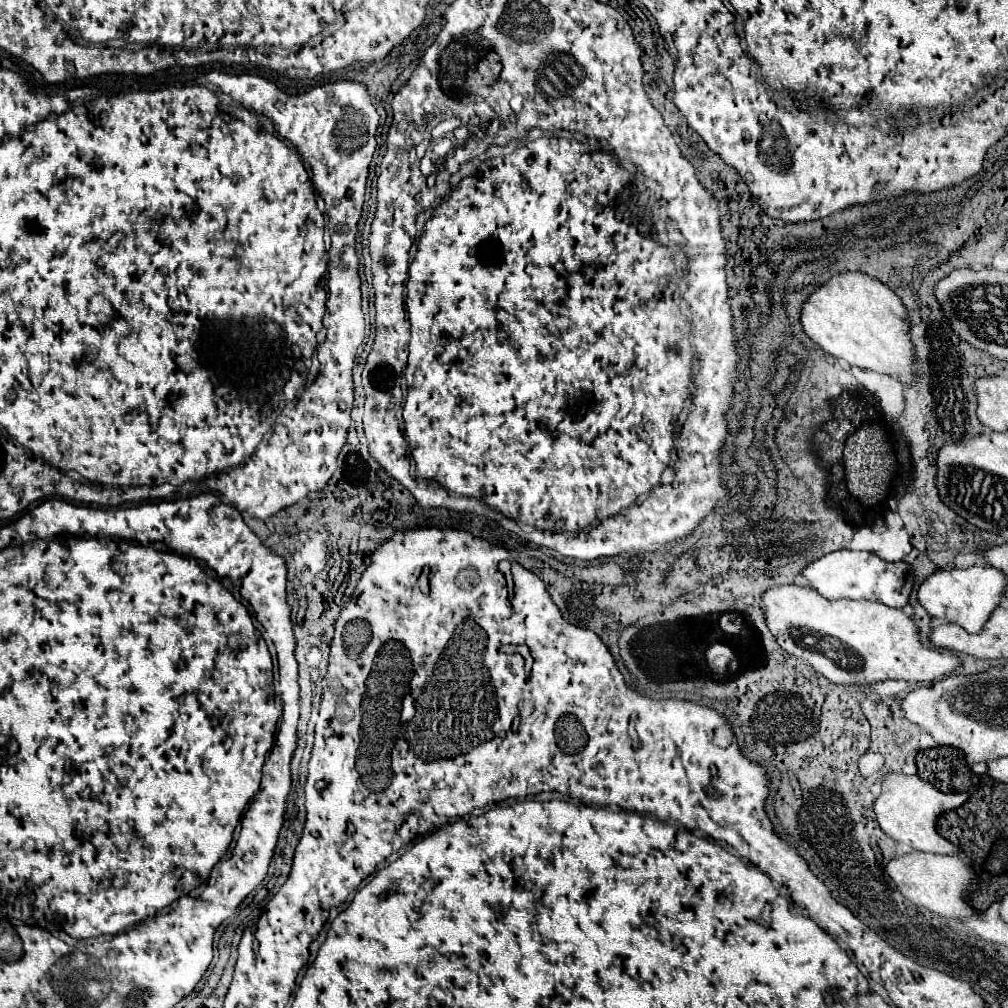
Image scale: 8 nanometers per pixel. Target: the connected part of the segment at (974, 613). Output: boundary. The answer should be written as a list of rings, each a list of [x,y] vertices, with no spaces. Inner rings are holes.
[[[973,565],[967,569],[951,569],[951,571],[937,569],[919,587],[917,597],[931,617],[943,617],[969,633],[979,633],[985,621],[989,619],[989,613],[1001,603],[1003,589],[1005,589],[1005,575],[999,569],[993,569],[989,565],[987,567]]]

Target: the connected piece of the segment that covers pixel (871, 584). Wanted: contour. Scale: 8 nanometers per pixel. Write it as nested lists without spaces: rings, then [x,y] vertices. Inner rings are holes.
[[[845,549],[827,553],[821,559],[811,561],[801,571],[801,577],[825,599],[869,599],[897,609],[907,605],[913,587],[913,575],[907,563],[903,561],[889,563],[867,551],[845,551]]]

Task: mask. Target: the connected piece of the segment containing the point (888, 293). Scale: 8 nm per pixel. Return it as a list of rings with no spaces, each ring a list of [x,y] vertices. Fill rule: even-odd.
[[[843,271],[819,285],[803,303],[801,327],[825,353],[845,359],[849,365],[877,373],[893,373],[903,383],[911,383],[913,347],[907,335],[909,319],[901,299],[881,281],[859,273]]]

